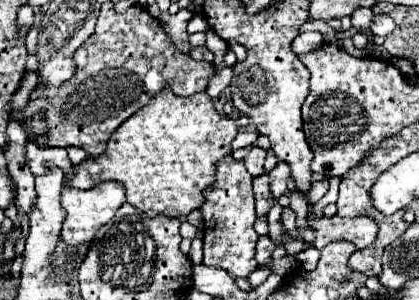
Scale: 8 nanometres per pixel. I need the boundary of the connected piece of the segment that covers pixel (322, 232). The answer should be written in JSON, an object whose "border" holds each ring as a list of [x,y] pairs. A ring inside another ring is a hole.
{"border":[[[299,210],[297,212],[297,224],[299,226],[309,226],[313,230],[317,230],[317,236],[315,236],[315,242],[313,246],[315,248],[323,248],[325,244],[329,244],[331,240],[337,240],[337,238],[343,238],[343,240],[349,240],[353,242],[359,250],[361,248],[367,248],[375,236],[377,236],[377,224],[375,220],[371,220],[371,216],[353,216],[353,218],[341,218],[341,216],[321,216],[313,222],[307,222],[303,218],[303,212]]]}

